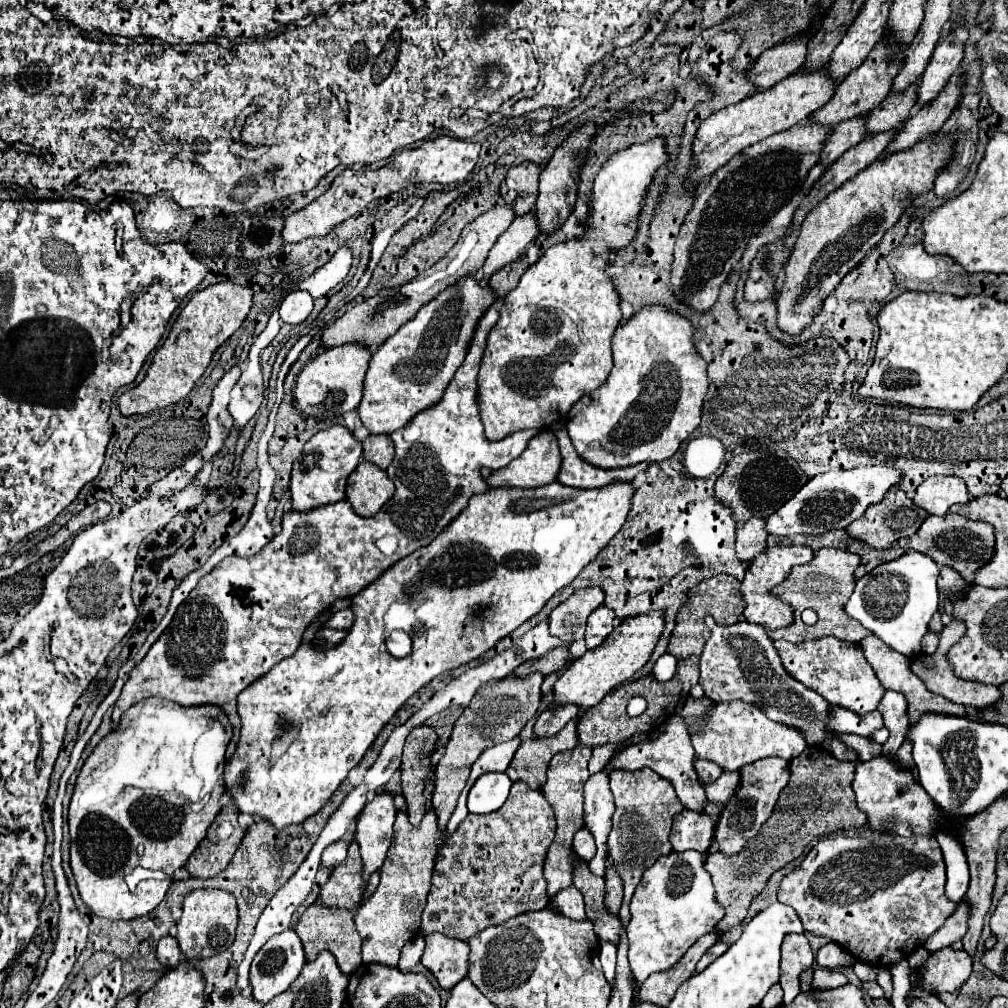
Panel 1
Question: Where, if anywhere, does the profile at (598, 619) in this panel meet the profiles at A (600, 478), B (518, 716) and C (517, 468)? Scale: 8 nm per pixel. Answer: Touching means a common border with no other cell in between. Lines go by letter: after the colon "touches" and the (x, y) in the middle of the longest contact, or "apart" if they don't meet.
A: apart
B: apart
C: apart

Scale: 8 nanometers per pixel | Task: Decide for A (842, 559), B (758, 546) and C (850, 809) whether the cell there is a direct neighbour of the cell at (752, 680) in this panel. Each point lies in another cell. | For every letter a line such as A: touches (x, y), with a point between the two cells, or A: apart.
A: touches (768, 634)
B: apart
C: touches (815, 744)

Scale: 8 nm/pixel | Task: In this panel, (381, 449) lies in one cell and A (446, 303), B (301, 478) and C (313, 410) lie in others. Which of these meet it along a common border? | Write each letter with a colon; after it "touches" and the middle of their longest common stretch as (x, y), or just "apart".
A: touches (380, 433)
B: touches (361, 450)
C: apart

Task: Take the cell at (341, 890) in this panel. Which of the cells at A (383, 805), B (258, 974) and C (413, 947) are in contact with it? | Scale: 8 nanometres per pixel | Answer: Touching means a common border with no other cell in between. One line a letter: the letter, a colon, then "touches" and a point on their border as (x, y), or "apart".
A: touches (361, 862)
B: apart
C: apart

